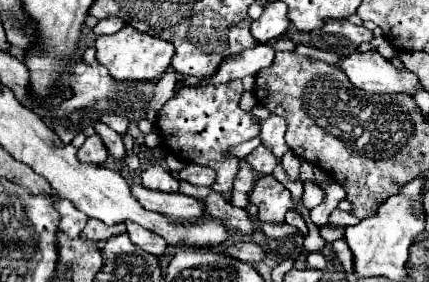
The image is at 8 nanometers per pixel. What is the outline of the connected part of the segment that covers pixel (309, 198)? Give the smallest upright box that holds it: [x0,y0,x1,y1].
[304,181,324,209]

